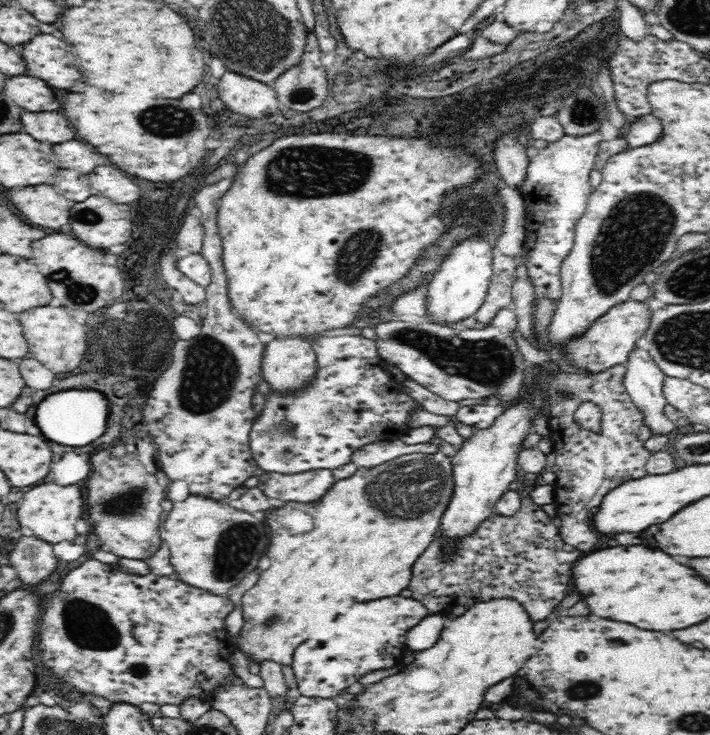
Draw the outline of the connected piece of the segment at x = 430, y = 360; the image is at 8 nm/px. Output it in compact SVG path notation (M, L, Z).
M513 308L500 310L492 322L491 327L479 330L430 320L417 324L392 317L391 321L373 326L376 334L373 341L378 356L400 368L410 380L446 400L499 394L501 402L508 404L521 395L527 360L510 337L510 330L516 328L518 322Z

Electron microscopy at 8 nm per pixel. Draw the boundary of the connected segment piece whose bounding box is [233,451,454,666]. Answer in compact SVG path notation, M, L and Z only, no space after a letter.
M440 451L434 453L413 452L401 454L374 468L359 467L350 477L340 479L337 482L334 481L318 500L312 502L288 501L280 508L270 509L265 513L269 534L266 554L270 558L270 568L261 571L256 585L246 591L241 598L244 624L238 637L233 641L235 647L242 650L244 654L248 654L248 657L254 658L254 661L259 664L262 660L274 660L282 666L292 666L294 649L298 648L304 640L313 635L315 624L318 624L318 622L320 624L322 622L330 622L330 620L334 620L338 616L338 604L340 606L342 606L342 602L346 604L348 598L354 598L358 602L366 602L366 600L378 600L400 594L400 591L409 585L412 578L412 566L435 540L434 533L440 527L442 515L448 508L453 492L454 475L451 458Z

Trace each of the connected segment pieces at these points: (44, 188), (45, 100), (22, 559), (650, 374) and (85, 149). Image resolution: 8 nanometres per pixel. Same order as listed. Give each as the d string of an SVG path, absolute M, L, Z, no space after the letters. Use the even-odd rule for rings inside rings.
M38 184L22 190L10 190L10 202L36 226L60 228L68 224L70 200L60 196L52 186Z
M14 76L6 80L4 92L22 108L32 112L44 112L44 110L58 110L60 102L56 100L54 90L38 78L32 76Z
M34 535L18 538L14 550L10 552L9 561L20 580L26 584L36 584L48 578L58 562L52 545Z
M634 345L627 356L626 365L623 385L636 407L644 411L644 424L653 428L652 433L669 433L674 430L674 421L663 413L667 403L661 389L665 374L654 362L652 355Z
M70 140L64 144L54 144L54 154L60 160L60 166L64 168L74 168L82 174L92 172L98 164L108 162L106 156L96 154L88 144L82 144L78 140Z

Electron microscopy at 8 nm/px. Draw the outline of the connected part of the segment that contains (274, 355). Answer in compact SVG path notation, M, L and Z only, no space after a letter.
M279 337L264 344L261 375L278 391L299 389L317 369L316 354L306 337Z

